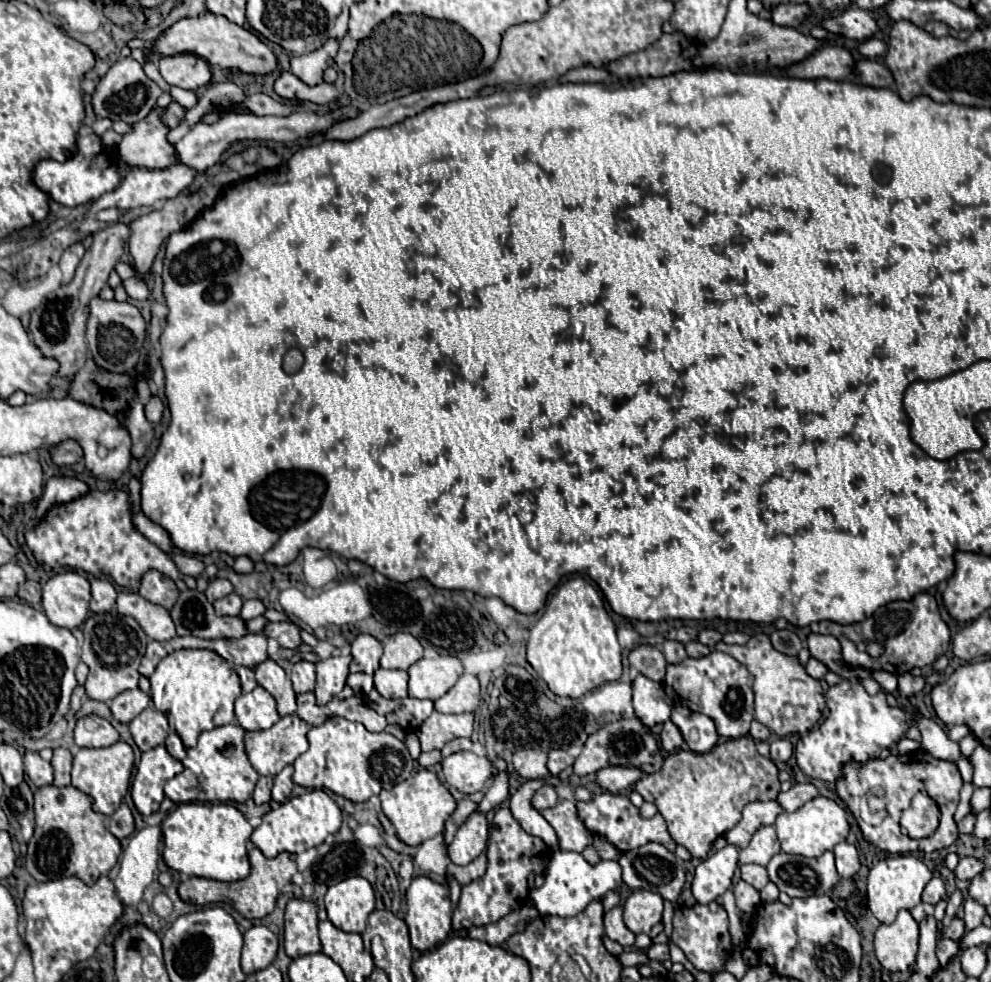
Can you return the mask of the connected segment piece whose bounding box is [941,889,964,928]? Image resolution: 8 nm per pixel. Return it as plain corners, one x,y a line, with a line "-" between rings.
959,889
951,894
948,899
945,916
941,921
943,928
946,928
950,925
954,915
958,912
958,909
963,901
964,899

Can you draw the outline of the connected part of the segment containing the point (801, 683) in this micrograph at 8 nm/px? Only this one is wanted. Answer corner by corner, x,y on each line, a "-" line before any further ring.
758,633
746,645
724,645
722,651
738,659
754,675
754,699
756,699
754,717
760,723
766,723
766,727
770,727
770,731
774,731
776,735
780,737
790,733
802,735
810,731
810,727
822,717
824,691
820,681
812,679
796,657
778,653
770,645
768,635

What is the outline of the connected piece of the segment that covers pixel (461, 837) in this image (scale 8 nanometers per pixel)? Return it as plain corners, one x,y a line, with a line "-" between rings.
476,811
456,831
452,843
448,845
448,859
456,865
468,865
486,849
486,841
488,841
488,821
480,811

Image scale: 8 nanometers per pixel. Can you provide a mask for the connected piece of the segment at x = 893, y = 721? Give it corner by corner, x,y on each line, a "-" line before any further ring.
848,679
828,689
826,705
830,709
830,715
824,719
824,723
820,723
818,729
800,737
794,757
804,775
828,783
836,783
838,779
842,779
846,763
856,761
864,765
866,761
876,759
882,749
898,743
906,735
906,731
916,725
916,717
912,715
912,711
904,711
886,703
884,691
872,697
860,683

